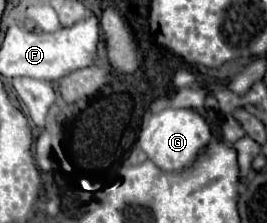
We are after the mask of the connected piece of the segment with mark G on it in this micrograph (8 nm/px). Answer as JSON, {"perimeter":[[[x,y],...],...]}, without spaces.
{"perimeter":[[[163,109],[153,113],[147,125],[139,133],[139,147],[147,157],[163,171],[181,171],[191,165],[201,151],[211,141],[211,129],[205,119],[193,109]]]}

